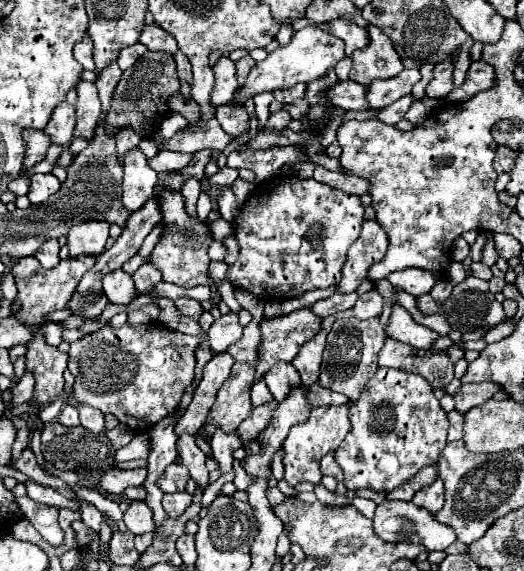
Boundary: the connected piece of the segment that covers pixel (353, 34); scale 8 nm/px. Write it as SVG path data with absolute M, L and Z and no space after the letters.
M335 19L335 21L323 23L319 27L323 31L327 31L329 35L335 35L337 39L341 39L345 43L345 55L347 57L351 57L353 51L367 47L367 43L369 43L367 29L355 25L353 21L347 21L347 19Z

